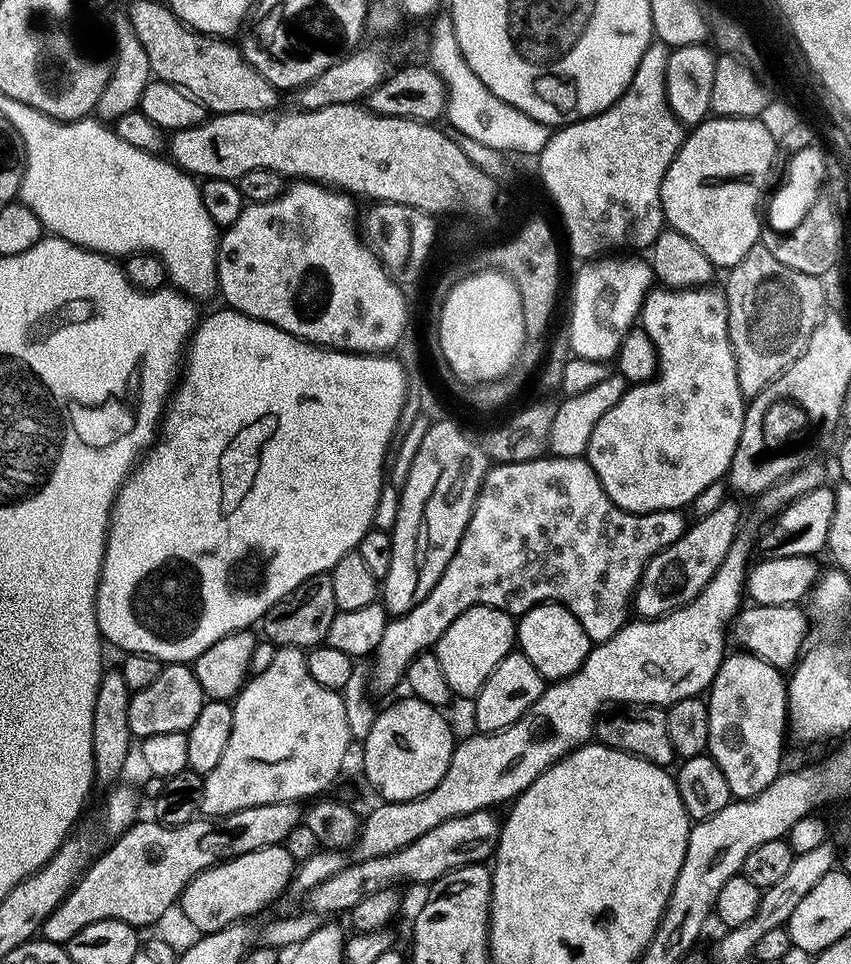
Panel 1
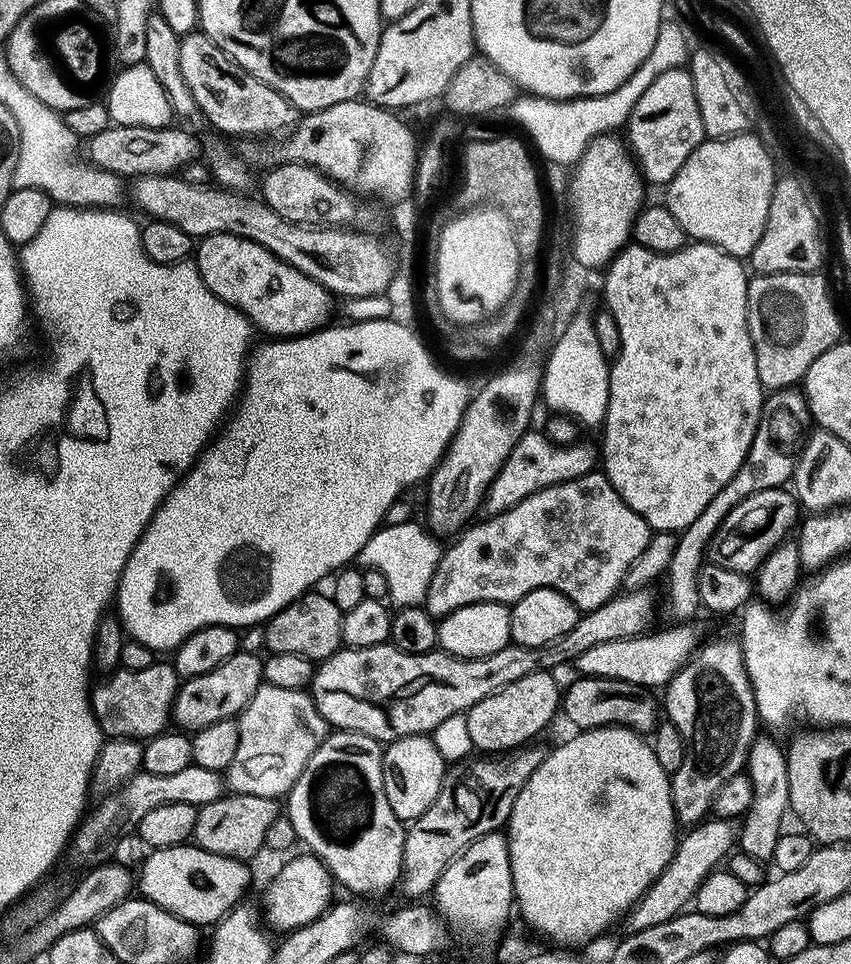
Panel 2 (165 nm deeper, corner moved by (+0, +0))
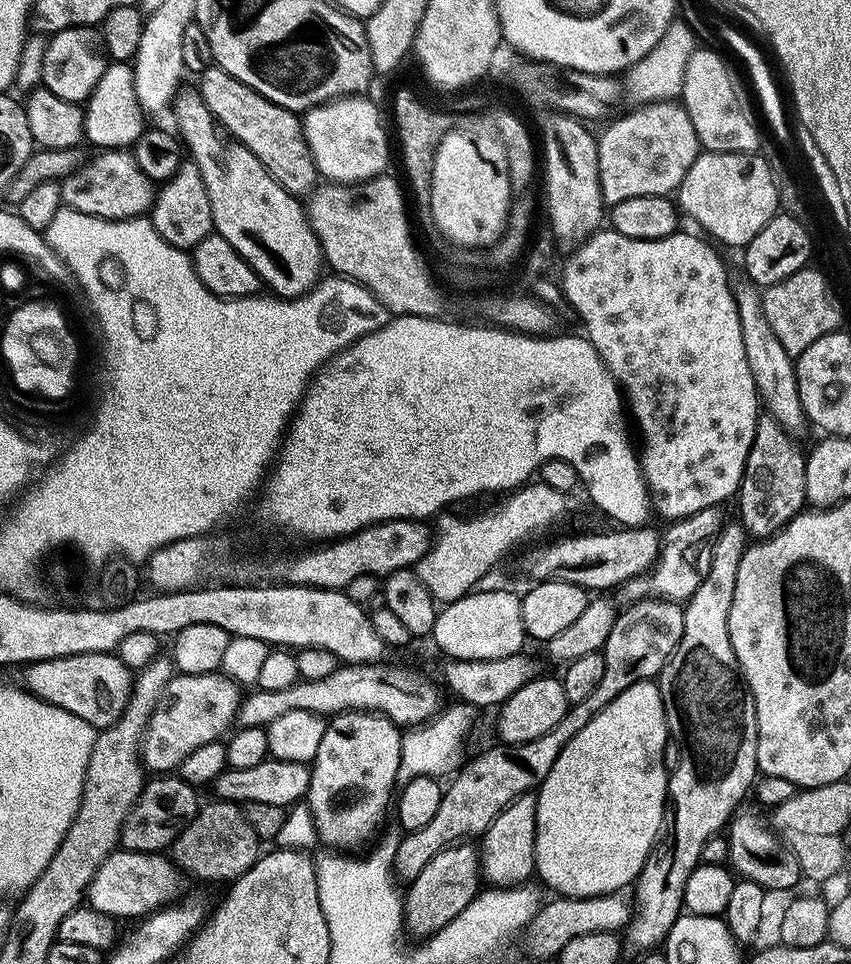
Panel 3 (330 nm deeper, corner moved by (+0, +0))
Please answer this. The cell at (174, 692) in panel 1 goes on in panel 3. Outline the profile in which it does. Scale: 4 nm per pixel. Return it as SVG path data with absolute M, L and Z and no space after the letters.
M111 652L76 653L73 656L54 657L52 660L27 663L19 671L19 687L25 688L39 700L50 702L54 706L82 718L82 722L90 722L90 726L97 730L110 726L120 717L122 710L126 710L126 702L130 698L134 679L133 669L126 667L119 656Z

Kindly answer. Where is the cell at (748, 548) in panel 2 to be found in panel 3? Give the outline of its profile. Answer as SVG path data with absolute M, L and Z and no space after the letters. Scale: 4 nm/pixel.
M717 506L707 508L693 516L687 516L685 520L677 520L667 525L668 529L663 529L662 539L660 542L660 557L656 563L652 565L647 574L635 576L632 580L626 581L622 585L622 593L624 592L625 601L635 602L645 598L667 598L677 602L687 601L688 597L694 594L694 590L702 582L702 578L706 578L706 574L710 570L710 558L712 557L712 541L715 540L720 529L726 523L723 507Z

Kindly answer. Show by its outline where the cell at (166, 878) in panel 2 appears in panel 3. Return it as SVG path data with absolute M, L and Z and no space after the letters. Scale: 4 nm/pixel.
M117 850L108 855L102 866L98 866L88 887L86 900L94 910L113 918L143 918L168 907L169 904L177 903L185 895L184 880L186 881L185 873L167 855Z

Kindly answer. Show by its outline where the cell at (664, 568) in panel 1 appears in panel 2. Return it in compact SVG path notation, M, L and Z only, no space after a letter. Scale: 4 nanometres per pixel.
M645 586L621 591L607 604L598 606L598 610L583 613L577 619L576 625L566 630L566 634L562 634L562 638L537 648L509 642L494 654L467 660L461 656L452 656L443 650L406 653L391 642L365 648L344 646L330 658L319 661L318 667L312 673L310 695L324 721L333 729L342 732L366 734L381 742L400 740L403 736L430 734L439 724L446 722L446 718L467 713L469 708L482 702L482 698L494 694L510 682L516 682L518 678L524 678L526 674L556 670L559 664L564 664L567 660L568 663L576 661L578 654L582 654L582 650L590 650L590 646L602 646L602 642L614 642L627 636L647 633L652 611L656 608L651 590L651 587Z

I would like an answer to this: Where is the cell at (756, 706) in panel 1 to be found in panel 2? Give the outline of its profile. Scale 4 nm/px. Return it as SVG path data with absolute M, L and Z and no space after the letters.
M764 734L757 735L748 751L746 775L752 779L752 805L742 817L744 826L738 830L739 851L750 854L755 860L768 862L776 849L778 838L782 835L780 823L788 806L788 758L783 747L780 748Z

